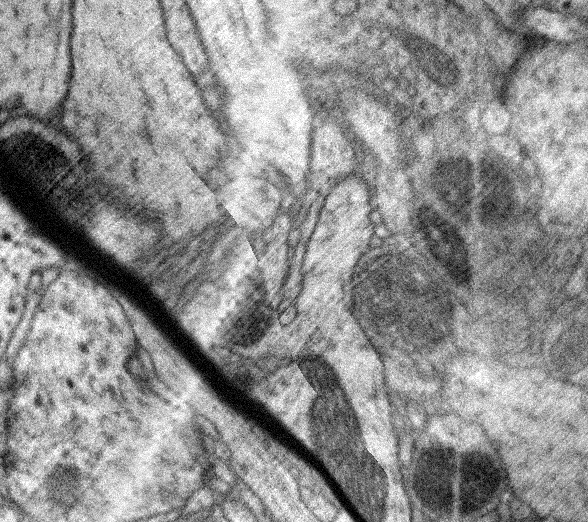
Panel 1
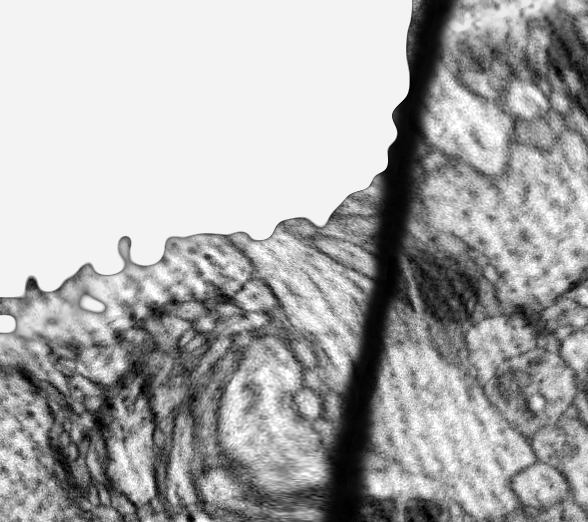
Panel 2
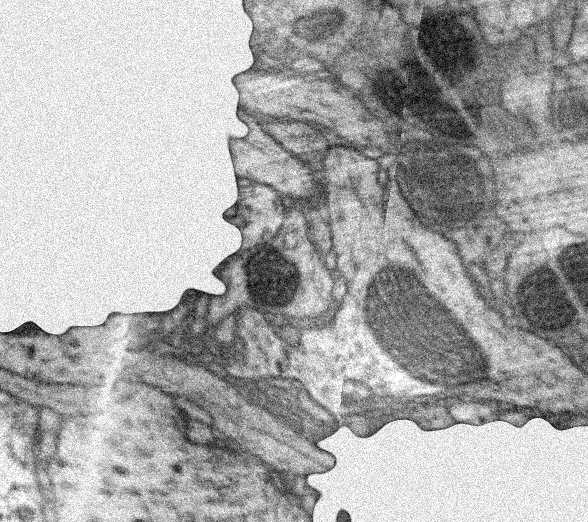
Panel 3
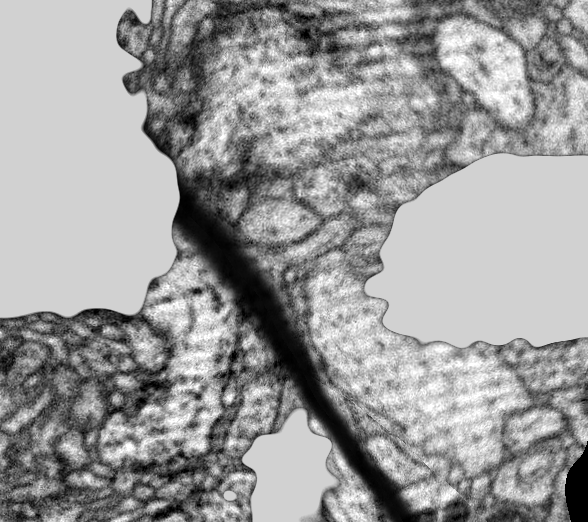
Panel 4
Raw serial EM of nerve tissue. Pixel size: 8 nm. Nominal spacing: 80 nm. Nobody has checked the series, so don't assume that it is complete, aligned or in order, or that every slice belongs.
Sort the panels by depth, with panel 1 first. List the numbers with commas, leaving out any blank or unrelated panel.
1, 3, 2, 4

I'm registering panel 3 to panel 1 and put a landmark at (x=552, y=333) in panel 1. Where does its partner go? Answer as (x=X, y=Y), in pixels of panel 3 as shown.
(x=543, y=112)

